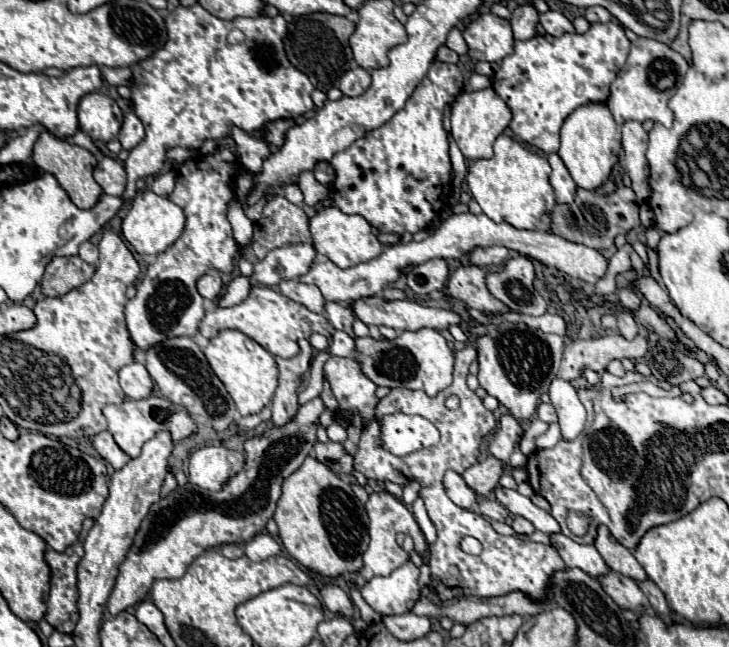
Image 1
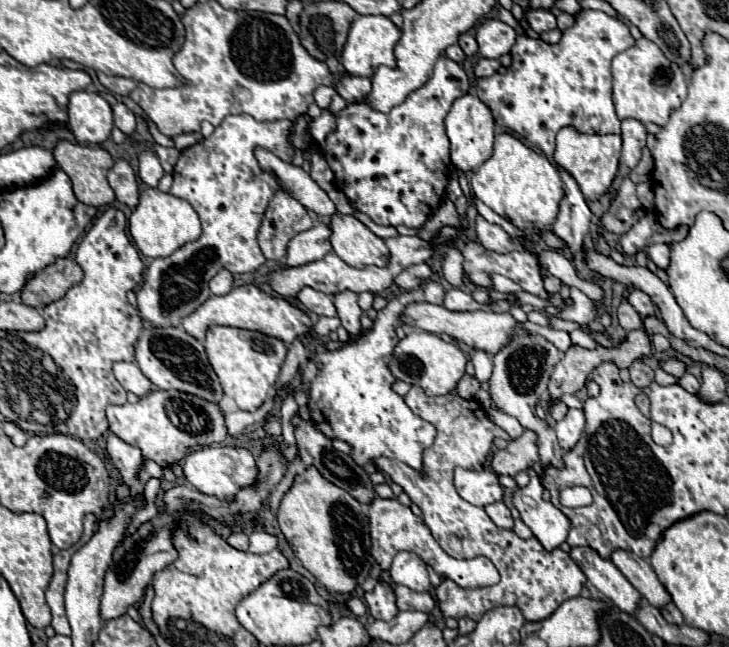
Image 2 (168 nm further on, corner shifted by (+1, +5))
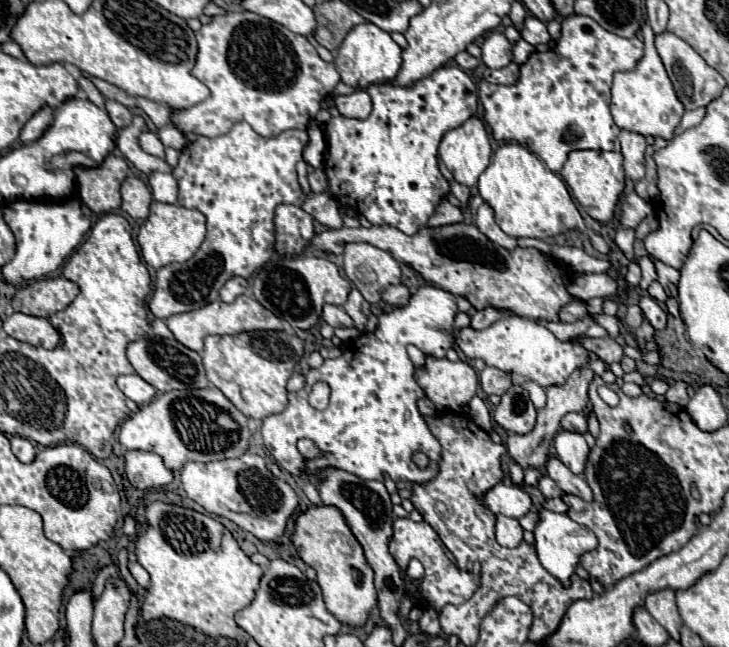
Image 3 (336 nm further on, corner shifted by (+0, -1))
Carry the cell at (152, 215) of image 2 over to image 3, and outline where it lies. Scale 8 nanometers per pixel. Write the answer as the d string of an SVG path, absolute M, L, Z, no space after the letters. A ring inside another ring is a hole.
M154 200L150 204L148 218L138 230L138 244L146 264L158 270L172 262L186 262L200 248L204 236L206 236L206 218L202 216L202 212Z

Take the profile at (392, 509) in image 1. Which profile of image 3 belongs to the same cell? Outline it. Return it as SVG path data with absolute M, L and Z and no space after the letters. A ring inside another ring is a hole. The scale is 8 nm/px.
M394 518L392 522L394 534L388 542L390 554L398 562L400 568L406 568L410 558L418 558L424 566L424 578L422 578L422 598L426 604L440 610L446 604L462 604L470 600L470 596L480 588L480 568L476 570L460 570L448 556L446 546L434 532L434 528L426 522L412 522L410 518Z

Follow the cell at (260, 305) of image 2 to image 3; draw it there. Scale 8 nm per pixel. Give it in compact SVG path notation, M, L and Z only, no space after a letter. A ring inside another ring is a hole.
M246 294L238 296L232 304L216 300L194 312L170 316L166 324L174 332L178 342L182 342L184 346L196 352L204 350L204 336L208 334L242 334L242 332L256 332L256 330L282 330L282 320L274 316L270 310L266 310L254 296L246 296Z

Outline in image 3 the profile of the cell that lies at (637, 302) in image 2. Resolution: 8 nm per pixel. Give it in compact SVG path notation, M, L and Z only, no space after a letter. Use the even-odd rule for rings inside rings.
M644 296L644 298L640 298L638 306L642 308L644 318L652 324L654 330L664 330L664 328L666 328L666 312L656 304L654 298Z

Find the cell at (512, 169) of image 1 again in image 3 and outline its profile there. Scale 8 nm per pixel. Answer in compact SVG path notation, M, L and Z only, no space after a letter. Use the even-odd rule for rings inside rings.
M502 144L478 180L482 200L494 210L496 224L514 238L548 240L568 230L584 230L584 220L564 184L522 144Z

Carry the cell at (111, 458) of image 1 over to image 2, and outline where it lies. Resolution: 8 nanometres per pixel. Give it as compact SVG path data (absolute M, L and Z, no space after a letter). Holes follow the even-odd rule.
M115 434L107 436L107 452L109 452L113 464L119 468L123 482L129 488L131 496L143 494L147 480L163 478L163 468L159 464L145 458L141 454L141 450L137 450L135 446L129 446Z

